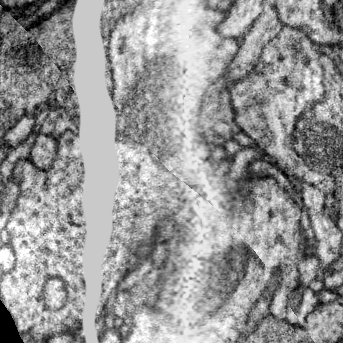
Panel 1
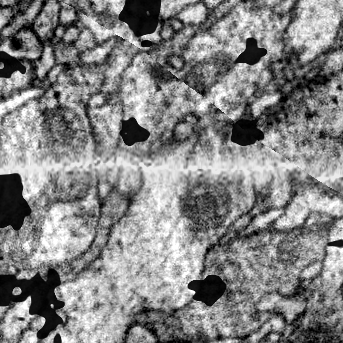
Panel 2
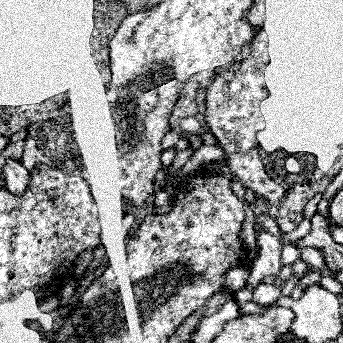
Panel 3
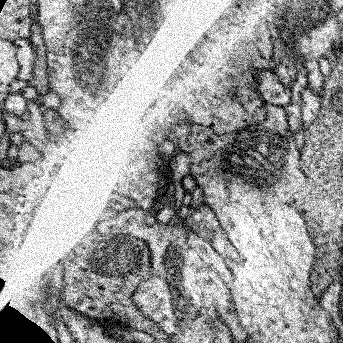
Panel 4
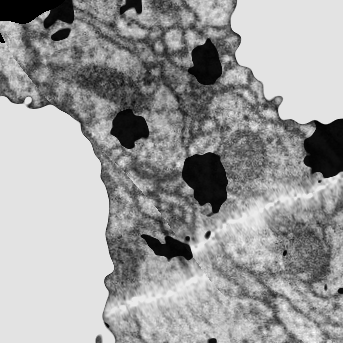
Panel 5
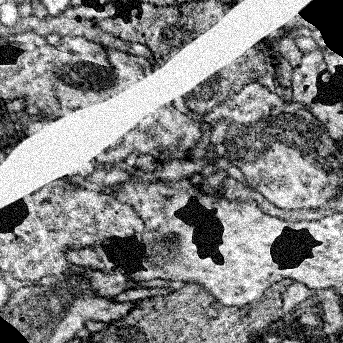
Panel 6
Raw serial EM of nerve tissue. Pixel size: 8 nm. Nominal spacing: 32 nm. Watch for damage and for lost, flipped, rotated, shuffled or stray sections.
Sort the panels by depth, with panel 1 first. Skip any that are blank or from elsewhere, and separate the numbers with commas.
1, 3, 4, 5, 2, 6

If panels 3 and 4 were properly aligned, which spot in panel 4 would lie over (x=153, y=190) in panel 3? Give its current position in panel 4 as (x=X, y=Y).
(x=179, y=148)

